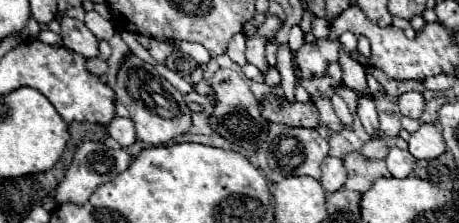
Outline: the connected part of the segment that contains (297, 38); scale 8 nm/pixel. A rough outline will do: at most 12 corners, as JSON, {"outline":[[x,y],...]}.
{"outline":[[300,25],[290,29],[288,45],[292,53],[304,43],[304,31]]}

